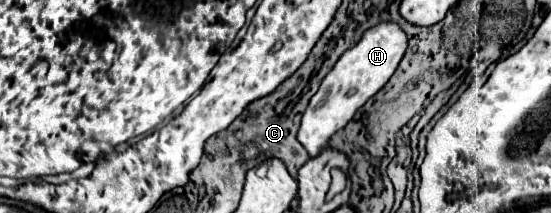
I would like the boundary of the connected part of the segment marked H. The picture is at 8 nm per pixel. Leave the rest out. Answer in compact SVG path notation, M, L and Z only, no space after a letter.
M388 20L376 24L374 28L368 28L362 34L360 42L340 56L336 66L322 80L320 90L312 96L302 116L298 140L308 150L310 156L316 156L324 146L328 146L330 136L340 128L344 128L350 122L350 118L356 114L356 110L390 80L406 48L408 48L406 32L398 26L398 22Z

